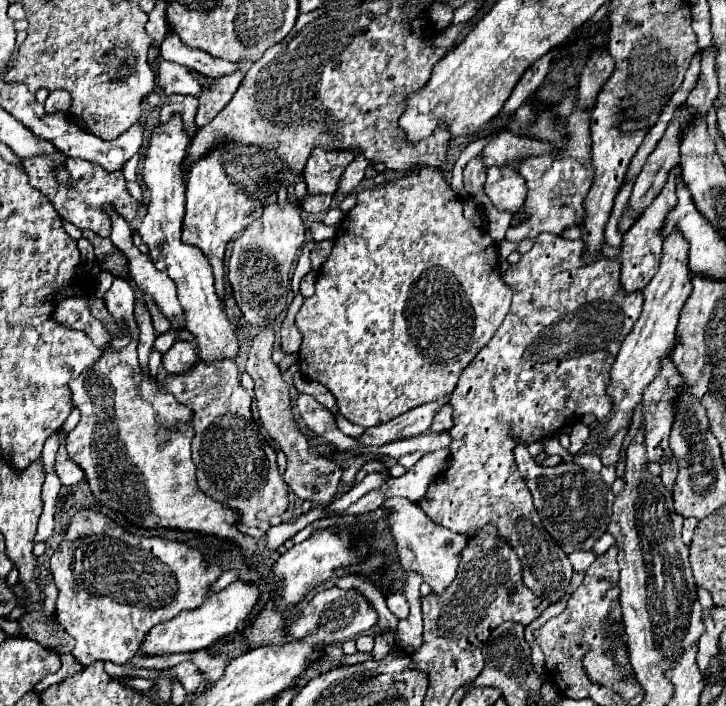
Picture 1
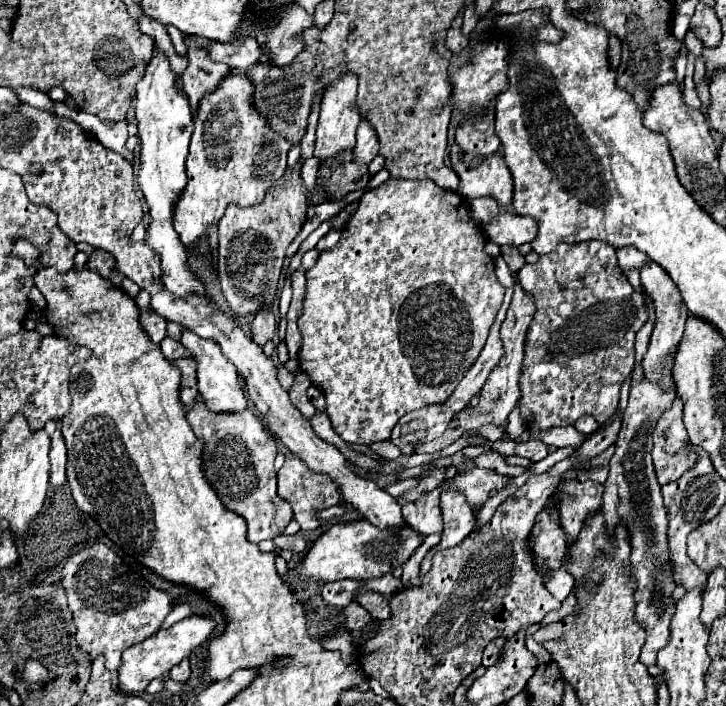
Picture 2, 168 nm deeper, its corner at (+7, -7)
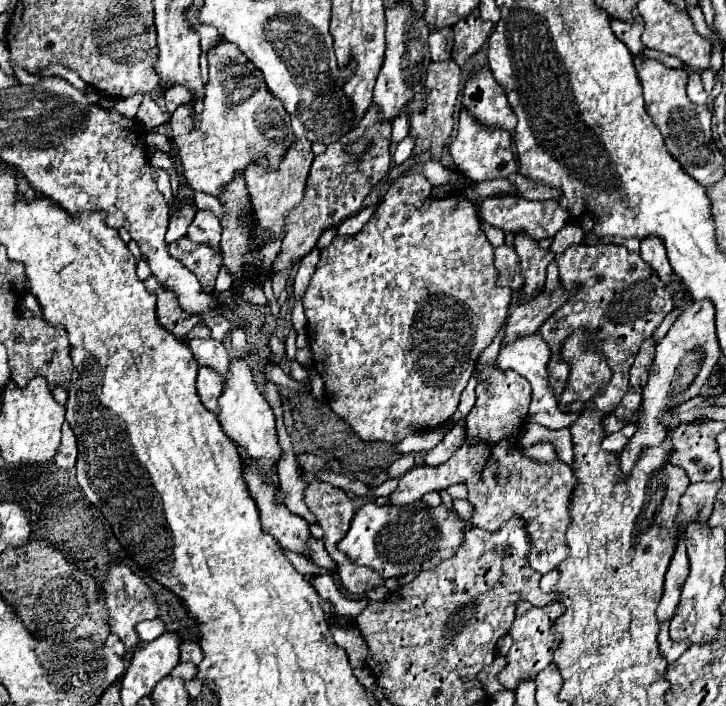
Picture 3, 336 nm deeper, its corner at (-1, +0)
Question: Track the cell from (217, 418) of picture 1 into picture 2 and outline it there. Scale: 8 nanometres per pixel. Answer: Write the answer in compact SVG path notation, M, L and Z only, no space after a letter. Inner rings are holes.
M196 399L196 403L186 413L188 423L194 429L194 435L204 443L202 447L202 471L224 507L238 513L248 523L248 539L252 543L260 543L262 539L274 539L284 531L284 527L292 519L290 505L278 497L276 493L276 471L274 471L274 457L278 453L276 441L272 441L272 435L262 425L262 421L252 411L234 411L234 413L214 413L208 411L204 399Z

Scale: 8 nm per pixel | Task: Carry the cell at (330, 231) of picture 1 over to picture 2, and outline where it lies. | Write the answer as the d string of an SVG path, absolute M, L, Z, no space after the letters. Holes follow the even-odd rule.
M330 229L330 231L328 231L328 233L318 241L316 249L318 249L318 251L330 249L330 247L334 247L334 245L338 243L338 239L340 239L340 231L338 231L338 229Z

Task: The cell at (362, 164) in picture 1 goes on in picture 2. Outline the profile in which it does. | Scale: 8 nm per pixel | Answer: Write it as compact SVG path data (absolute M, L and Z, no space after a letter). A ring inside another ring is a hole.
M360 123L356 139L358 139L358 143L354 147L356 163L370 163L378 155L378 141L376 141L374 129L366 123Z

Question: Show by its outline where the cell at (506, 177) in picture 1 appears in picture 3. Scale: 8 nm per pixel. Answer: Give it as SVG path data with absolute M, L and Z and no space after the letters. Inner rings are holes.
M464 108L460 110L458 132L456 132L454 142L450 142L450 146L448 146L448 152L450 152L456 168L472 182L508 178L518 168L514 152L512 152L512 134L504 132L500 128L480 128L480 124L476 124L476 120L472 120L472 114L464 112Z

